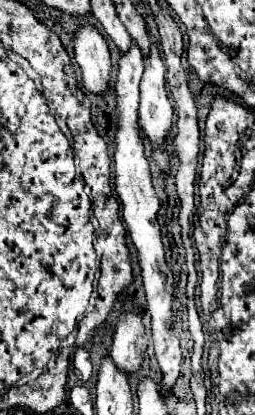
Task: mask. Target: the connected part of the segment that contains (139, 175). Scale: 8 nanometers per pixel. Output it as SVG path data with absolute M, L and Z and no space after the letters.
M130 45L130 51L124 51L118 61L118 73L114 81L114 99L116 99L116 153L114 153L114 171L116 171L116 193L122 201L122 215L128 227L130 239L138 249L140 269L144 277L144 291L146 291L146 309L152 315L152 341L158 365L162 369L162 391L170 393L178 375L180 375L180 361L182 351L178 337L172 329L172 301L174 301L174 275L164 261L164 247L160 227L156 223L158 213L158 199L154 195L154 187L150 181L150 167L144 153L144 135L142 125L138 123L138 103L140 103L140 79L142 79L142 51L138 45Z

